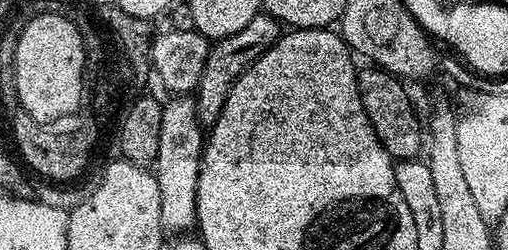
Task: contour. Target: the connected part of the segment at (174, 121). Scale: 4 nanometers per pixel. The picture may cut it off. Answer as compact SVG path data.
M175 97L164 106L161 117L161 141L153 170L161 189L161 221L164 232L187 233L196 226L195 198L199 167L203 163L205 131L199 121L194 102L187 97Z

